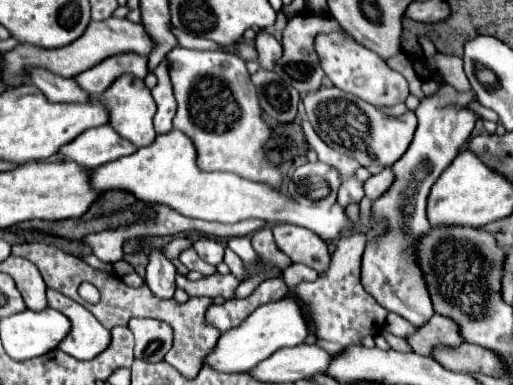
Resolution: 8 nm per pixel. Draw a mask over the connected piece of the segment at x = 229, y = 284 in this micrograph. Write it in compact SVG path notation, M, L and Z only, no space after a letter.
M229 273L229 275L209 275L209 277L203 277L199 281L189 281L187 277L183 275L177 275L175 277L177 281L177 287L183 289L189 297L197 297L197 293L211 293L211 295L205 295L205 297L225 297L225 299L233 299L233 293L239 285L239 281Z

